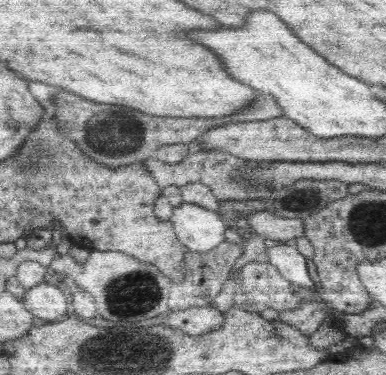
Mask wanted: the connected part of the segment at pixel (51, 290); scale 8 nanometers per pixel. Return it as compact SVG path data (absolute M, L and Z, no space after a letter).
M47 282L35 285L24 293L23 305L34 317L47 322L67 317L67 301L62 287Z

